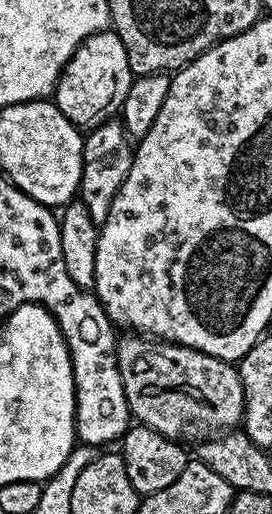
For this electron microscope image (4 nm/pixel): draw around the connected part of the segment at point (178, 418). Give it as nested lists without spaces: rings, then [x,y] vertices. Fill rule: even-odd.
[[[126,333],[118,341],[118,364],[131,416],[141,426],[156,429],[156,433],[164,433],[164,437],[190,445],[190,442],[193,444],[195,441],[205,441],[237,428],[242,422],[246,402],[242,378],[234,363],[226,363],[223,359],[200,353],[179,343],[167,343],[165,339],[147,337],[142,333]]]

